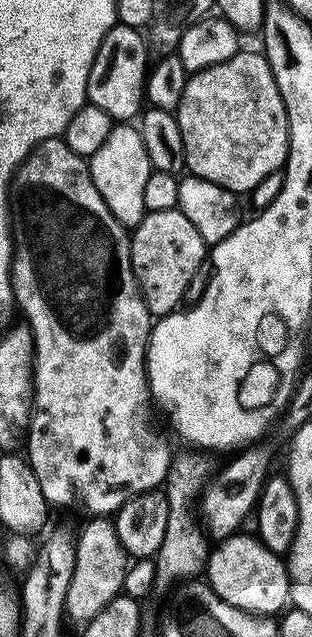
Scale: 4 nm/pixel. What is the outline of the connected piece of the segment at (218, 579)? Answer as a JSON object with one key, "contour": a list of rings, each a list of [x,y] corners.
{"contour":[[[241,536],[224,538],[218,544],[221,546],[208,554],[208,584],[213,592],[218,593],[227,603],[245,609],[249,613],[280,614],[291,601],[286,562],[278,554],[272,553],[258,538],[256,541],[253,537]]]}

